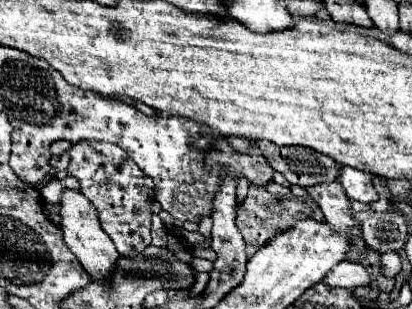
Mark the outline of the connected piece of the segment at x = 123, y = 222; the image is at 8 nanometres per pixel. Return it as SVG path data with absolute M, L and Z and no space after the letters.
M78 141L68 149L68 175L80 181L82 195L96 207L98 219L106 235L114 241L120 255L138 255L150 245L150 219L154 199L154 183L136 163L114 143Z

